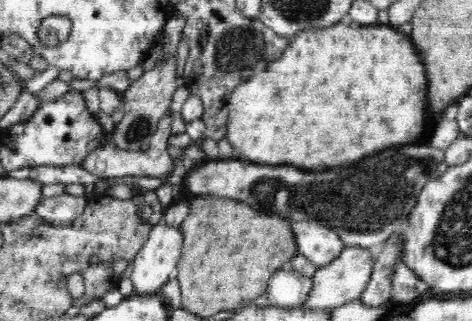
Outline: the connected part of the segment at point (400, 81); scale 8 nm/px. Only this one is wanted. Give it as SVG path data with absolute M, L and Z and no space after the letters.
M336 23L329 27L308 27L301 30L291 38L291 44L284 48L283 56L272 62L271 68L262 73L255 74L253 78L245 80L237 85L228 98L228 123L226 137L233 148L232 157L240 160L249 160L255 164L289 164L299 166L307 170L323 170L323 168L335 168L345 166L351 162L357 162L365 156L371 156L373 152L391 148L395 144L411 144L417 140L417 132L423 132L425 122L425 108L427 108L427 78L423 64L419 62L419 56L413 48L413 44L407 40L407 36L396 28L378 23L377 25L359 25L356 28Z

